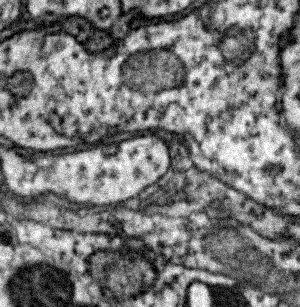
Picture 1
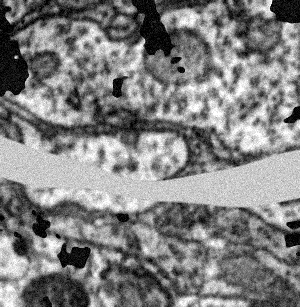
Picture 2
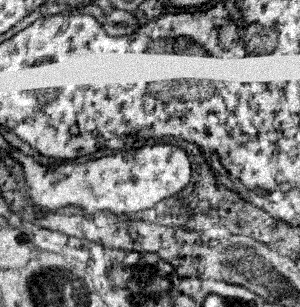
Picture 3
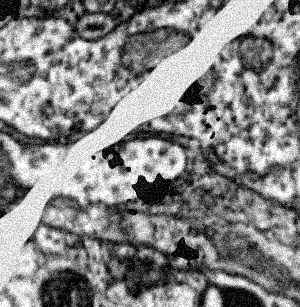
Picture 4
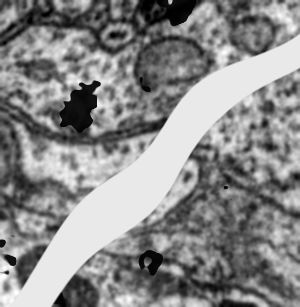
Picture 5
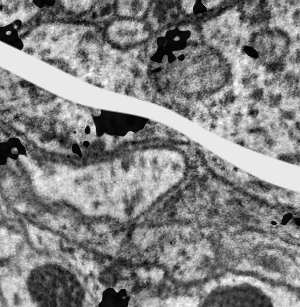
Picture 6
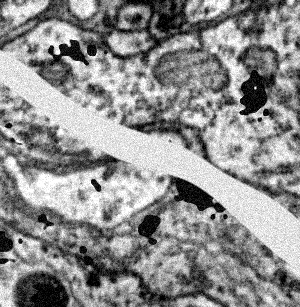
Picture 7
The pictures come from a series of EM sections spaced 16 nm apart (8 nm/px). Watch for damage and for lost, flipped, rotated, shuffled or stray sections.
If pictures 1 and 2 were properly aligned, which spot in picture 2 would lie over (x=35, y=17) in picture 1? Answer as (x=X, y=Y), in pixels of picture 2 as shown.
(x=60, y=2)

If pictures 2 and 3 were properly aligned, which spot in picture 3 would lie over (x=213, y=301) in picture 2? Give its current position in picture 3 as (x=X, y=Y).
(x=214, y=286)

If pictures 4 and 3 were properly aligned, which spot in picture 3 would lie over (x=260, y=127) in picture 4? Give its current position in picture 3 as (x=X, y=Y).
(x=270, y=138)

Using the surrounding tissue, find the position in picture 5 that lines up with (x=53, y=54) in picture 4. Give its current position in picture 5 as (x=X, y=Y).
(x=71, y=60)

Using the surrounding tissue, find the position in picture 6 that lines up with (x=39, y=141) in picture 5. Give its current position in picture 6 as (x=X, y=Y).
(x=46, y=167)

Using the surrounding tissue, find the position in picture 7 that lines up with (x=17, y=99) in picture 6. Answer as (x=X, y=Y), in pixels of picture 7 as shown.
(x=8, y=101)

